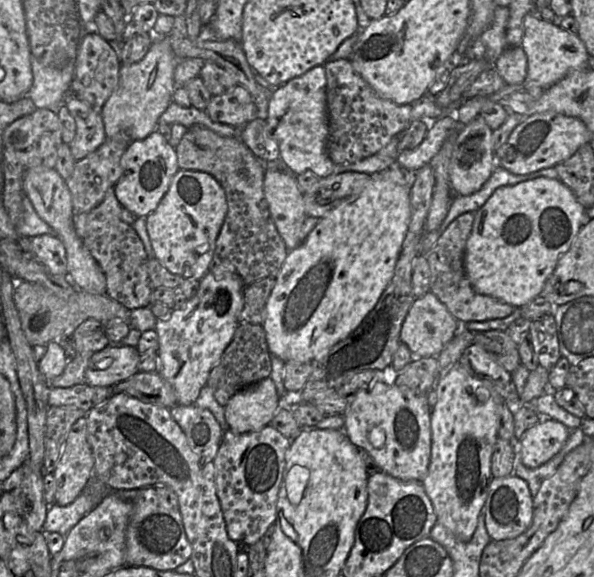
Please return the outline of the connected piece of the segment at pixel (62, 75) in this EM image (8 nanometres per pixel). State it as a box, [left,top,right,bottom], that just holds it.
[27,52,75,109]

